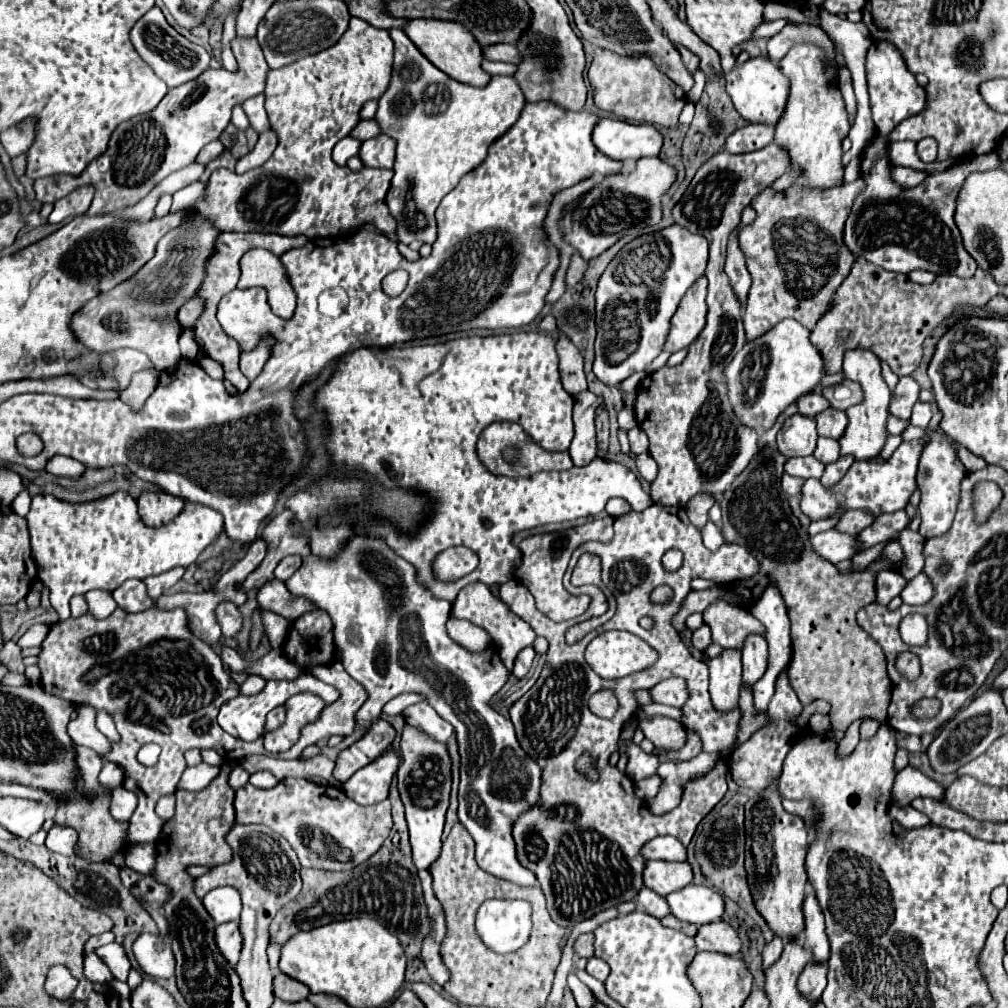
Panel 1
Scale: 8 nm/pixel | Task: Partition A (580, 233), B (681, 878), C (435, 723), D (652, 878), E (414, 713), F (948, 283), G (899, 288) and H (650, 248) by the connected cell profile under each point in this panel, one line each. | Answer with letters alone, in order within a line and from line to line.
A
B D
C E
F G
H

